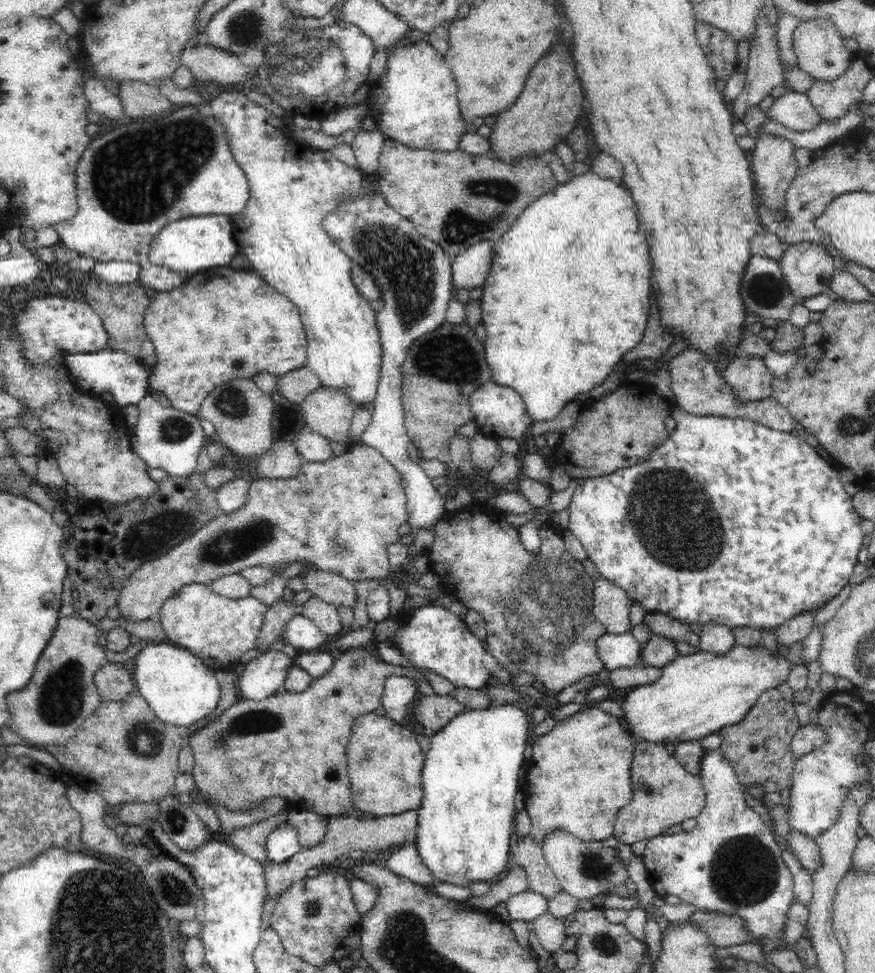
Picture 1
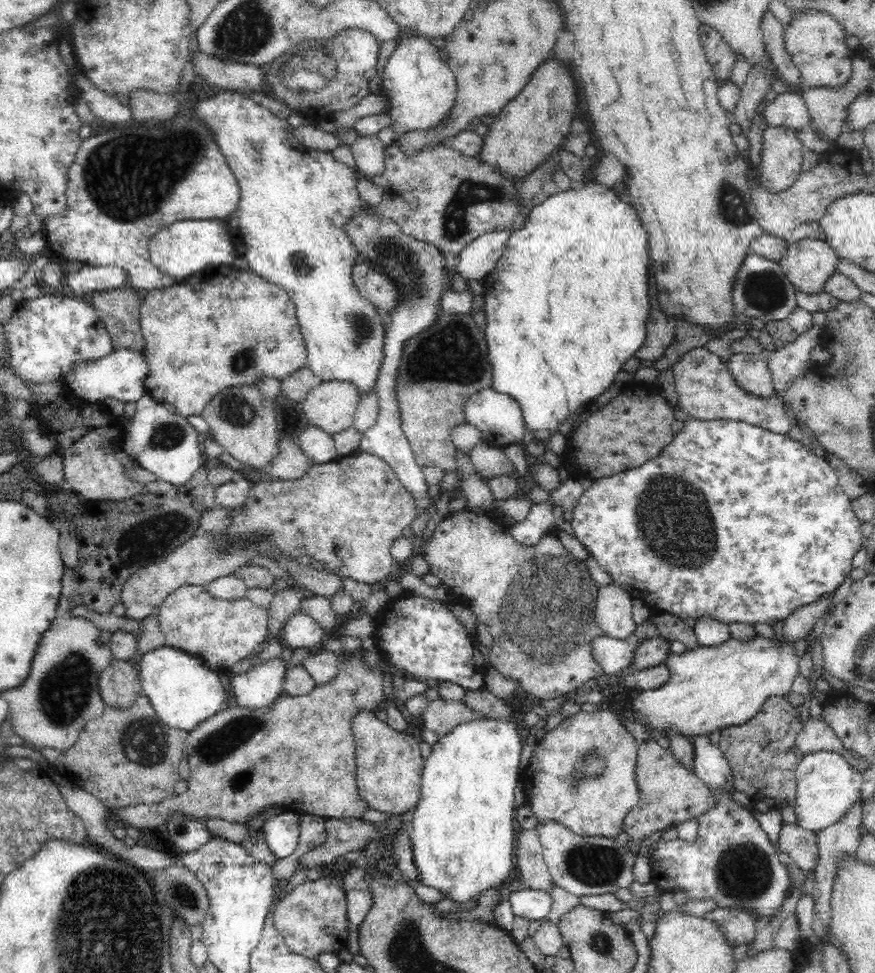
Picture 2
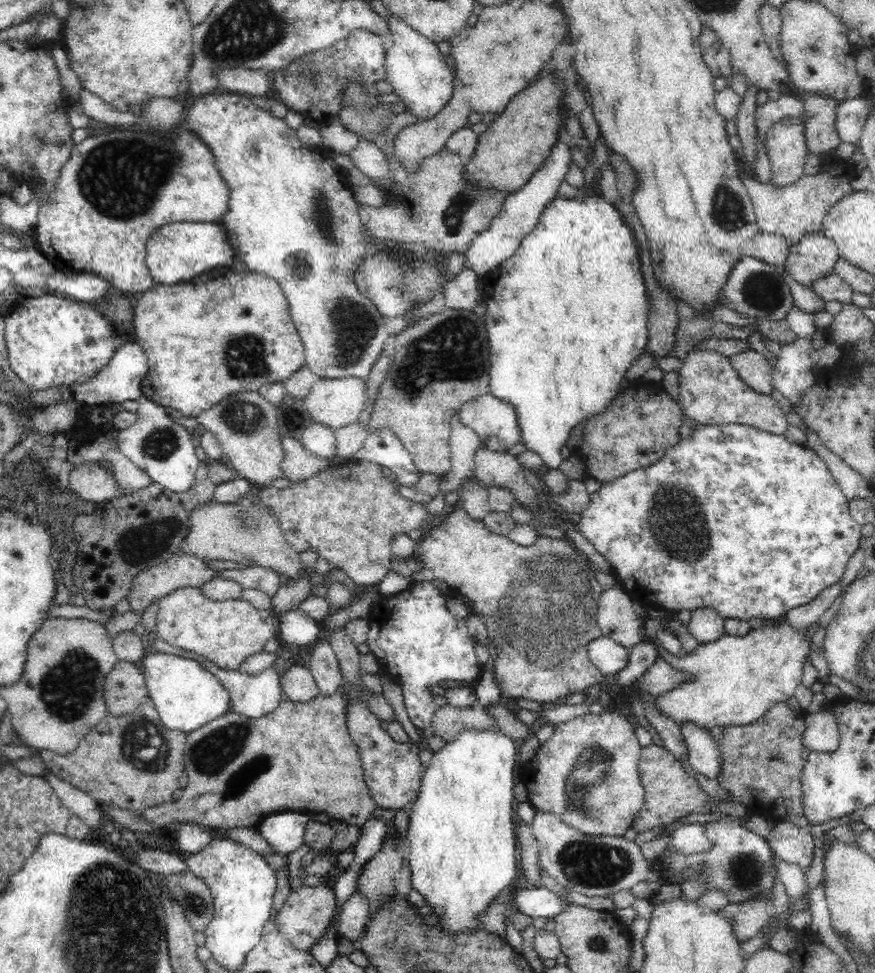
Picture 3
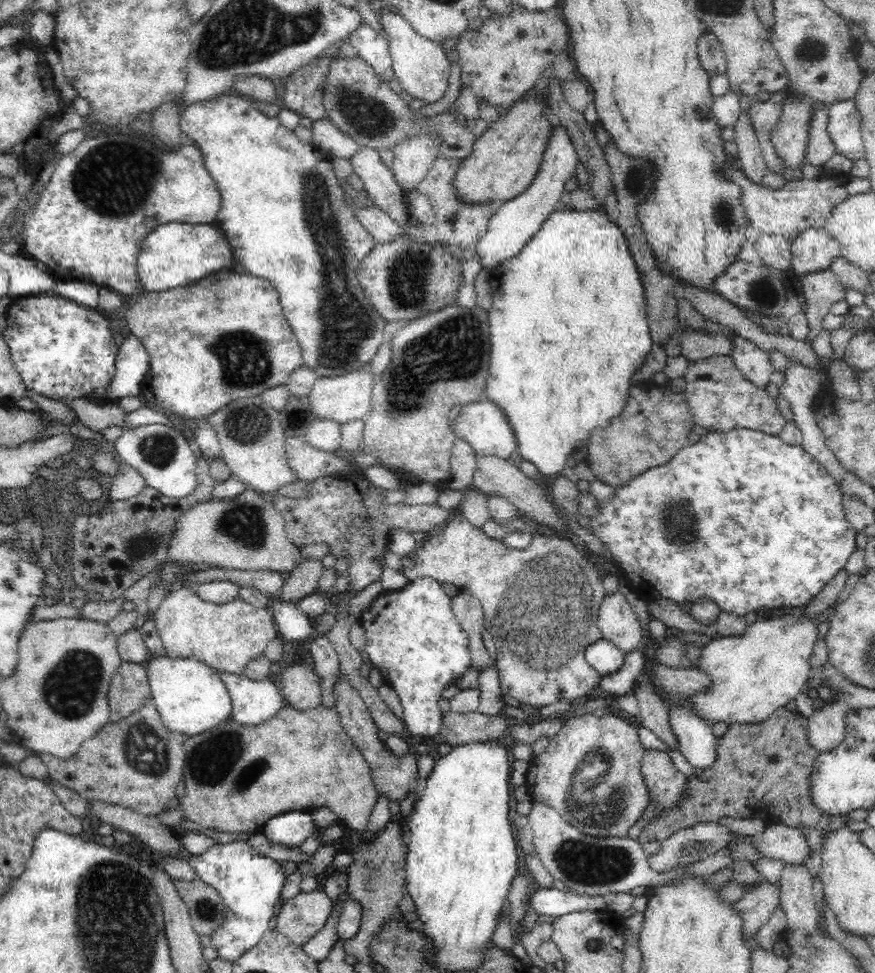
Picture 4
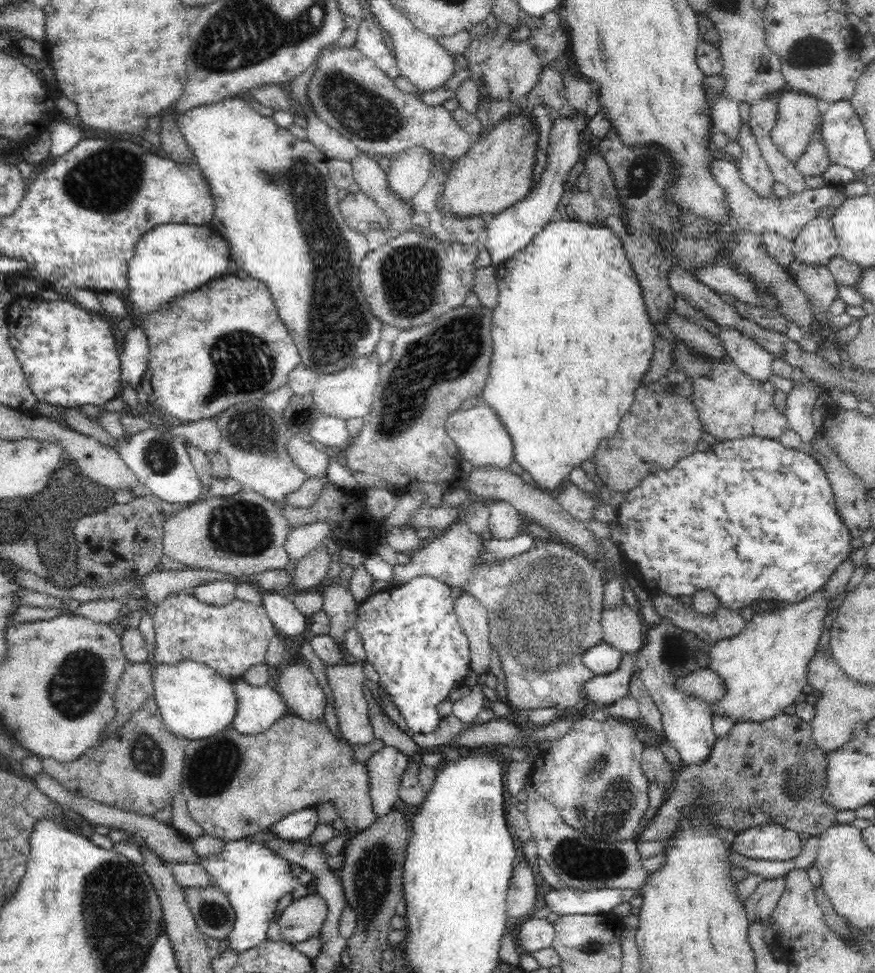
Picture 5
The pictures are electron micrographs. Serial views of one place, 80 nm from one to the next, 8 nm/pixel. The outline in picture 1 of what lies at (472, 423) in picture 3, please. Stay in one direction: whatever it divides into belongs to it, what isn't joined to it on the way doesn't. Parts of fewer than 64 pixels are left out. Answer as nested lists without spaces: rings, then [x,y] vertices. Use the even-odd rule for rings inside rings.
[[[494,381],[482,385],[469,398],[472,422],[478,427],[480,433],[498,442],[502,438],[514,438],[519,443],[524,432],[529,427],[526,409],[522,397],[514,389],[500,387]]]

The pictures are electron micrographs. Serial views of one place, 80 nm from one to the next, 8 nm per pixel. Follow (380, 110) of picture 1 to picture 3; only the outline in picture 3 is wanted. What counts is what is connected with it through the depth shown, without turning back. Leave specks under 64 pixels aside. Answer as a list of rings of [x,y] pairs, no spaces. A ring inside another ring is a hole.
[[[392,15],[386,18],[388,32],[393,36],[393,44],[386,51],[386,80],[394,86],[394,92],[408,106],[408,110],[416,116],[432,118],[450,100],[453,93],[452,71],[446,63],[445,56],[440,53],[438,45],[422,36],[417,30],[408,26],[401,18]]]

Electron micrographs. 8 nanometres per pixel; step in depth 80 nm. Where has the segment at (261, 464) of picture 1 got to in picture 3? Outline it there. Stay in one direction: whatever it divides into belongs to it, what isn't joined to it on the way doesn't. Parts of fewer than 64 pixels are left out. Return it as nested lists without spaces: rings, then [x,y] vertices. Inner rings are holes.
[[[291,437],[282,438],[283,461],[281,462],[285,478],[294,483],[316,476],[318,473],[351,462],[350,458],[333,455],[322,458],[312,454],[300,441]]]

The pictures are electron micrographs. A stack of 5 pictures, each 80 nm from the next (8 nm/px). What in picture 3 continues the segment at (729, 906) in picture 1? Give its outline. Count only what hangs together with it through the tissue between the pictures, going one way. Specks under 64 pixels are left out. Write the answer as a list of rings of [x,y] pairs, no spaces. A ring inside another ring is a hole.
[[[690,721],[678,724],[680,733],[682,733],[682,740],[685,742],[687,760],[690,766],[696,772],[714,780],[718,776],[721,765],[721,755],[717,742],[704,727]],[[730,816],[724,822],[708,822],[706,836],[713,842],[713,847],[705,853],[689,857],[674,853],[665,858],[660,871],[663,874],[672,874],[676,870],[684,870],[684,868],[692,870],[692,868],[700,868],[700,864],[705,864],[707,869],[697,876],[698,880],[700,882],[706,880],[714,890],[723,890],[729,902],[734,904],[756,898],[758,894],[771,892],[774,884],[774,873],[770,871],[774,857],[772,851],[763,837],[743,828],[741,821],[740,818]]]

